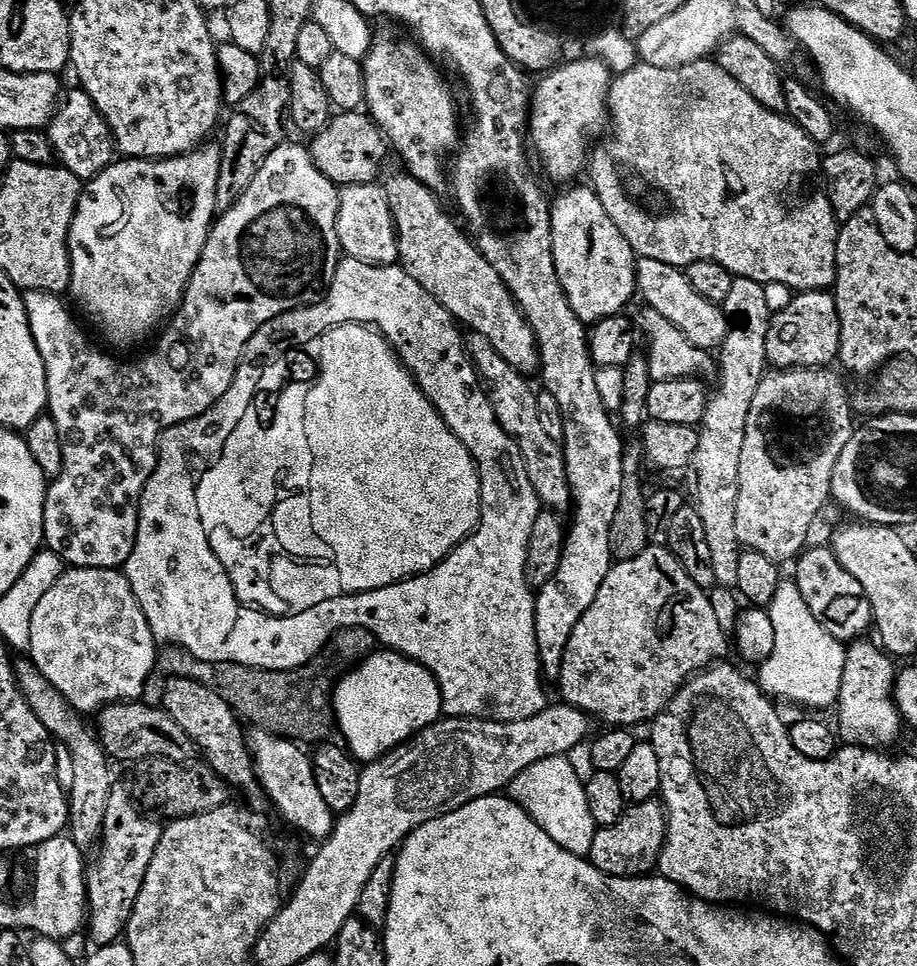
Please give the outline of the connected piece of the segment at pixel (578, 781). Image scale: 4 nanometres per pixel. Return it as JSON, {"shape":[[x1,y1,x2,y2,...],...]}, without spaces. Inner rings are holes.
{"shape":[[568,756,544,758,528,766,509,784,509,797,526,809,550,838,575,856,589,857,597,824,586,799,585,781]]}

